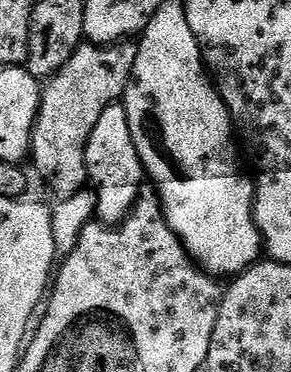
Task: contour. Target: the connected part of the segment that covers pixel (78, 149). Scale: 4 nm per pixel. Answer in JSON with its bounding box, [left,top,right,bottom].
[30,41,137,199]

